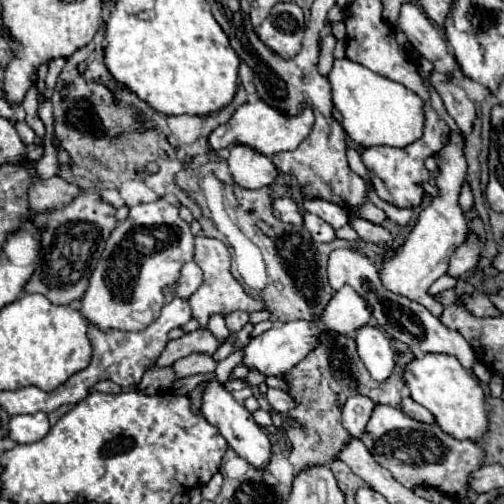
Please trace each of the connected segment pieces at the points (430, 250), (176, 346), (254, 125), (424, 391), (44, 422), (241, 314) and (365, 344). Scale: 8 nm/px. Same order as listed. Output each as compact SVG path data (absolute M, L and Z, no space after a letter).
M449 131L445 147L435 155L435 159L439 167L439 175L435 179L437 195L433 195L431 203L419 213L419 219L413 231L409 233L407 241L403 243L403 247L381 265L379 275L385 289L389 289L391 293L403 295L415 303L421 303L435 317L441 317L443 305L429 295L429 285L447 273L449 257L453 249L457 249L457 245L461 245L461 241L465 241L467 237L467 221L465 221L463 209L459 207L459 193L467 177L465 135L457 131Z
M199 329L193 333L187 333L181 339L169 341L169 345L165 347L165 353L161 353L161 357L155 361L159 367L165 365L173 365L177 359L187 357L191 353L209 353L213 355L219 349L221 341L209 331L209 329Z
M259 99L257 103L241 105L225 125L219 125L211 133L209 145L211 145L211 149L219 151L219 149L229 147L237 141L249 141L249 145L253 145L253 149L261 149L261 153L275 155L279 151L297 149L297 145L311 133L313 123L315 123L315 117L313 117L313 111L309 107L305 107L297 115L289 115L277 107L271 107L263 99Z
M427 353L423 359L413 359L405 367L405 381L411 397L429 409L439 427L455 439L479 439L485 435L489 419L485 411L485 393L477 377L473 377L453 355Z
M45 413L33 415L15 415L9 421L9 437L17 443L35 443L49 433L49 419Z
M233 311L233 313L229 313L229 315L225 317L225 321L227 321L227 325L229 325L229 331L231 331L231 333L237 333L237 331L249 321L249 313L247 313L247 311Z
M365 325L357 329L355 343L359 357L365 363L371 377L379 383L387 381L395 369L395 359L397 359L397 353L391 347L389 337L383 331L375 329L373 325Z

